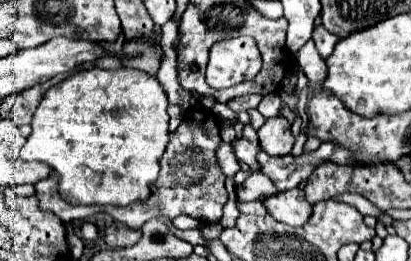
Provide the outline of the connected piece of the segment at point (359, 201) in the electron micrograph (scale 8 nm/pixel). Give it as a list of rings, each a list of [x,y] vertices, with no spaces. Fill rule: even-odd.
[[[342,194],[342,196],[334,198],[334,200],[340,200],[340,202],[348,202],[348,204],[352,204],[352,206],[358,208],[364,216],[366,216],[366,214],[370,214],[370,216],[374,216],[374,218],[382,218],[382,216],[386,216],[382,210],[374,208],[364,196],[358,196],[358,194]]]

